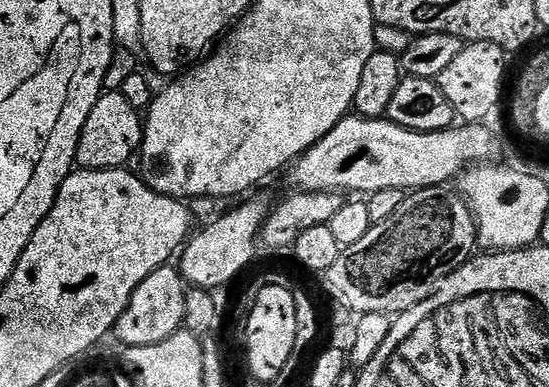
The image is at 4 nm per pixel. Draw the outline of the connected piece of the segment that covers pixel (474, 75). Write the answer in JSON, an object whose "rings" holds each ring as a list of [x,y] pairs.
{"rings":[[[472,42],[463,45],[460,56],[444,68],[437,78],[440,92],[448,96],[448,104],[452,104],[455,115],[466,124],[482,124],[486,117],[498,106],[502,98],[502,85],[506,82],[507,51],[491,42]]]}

